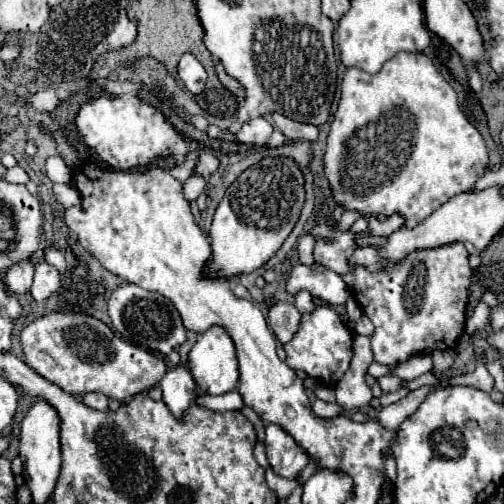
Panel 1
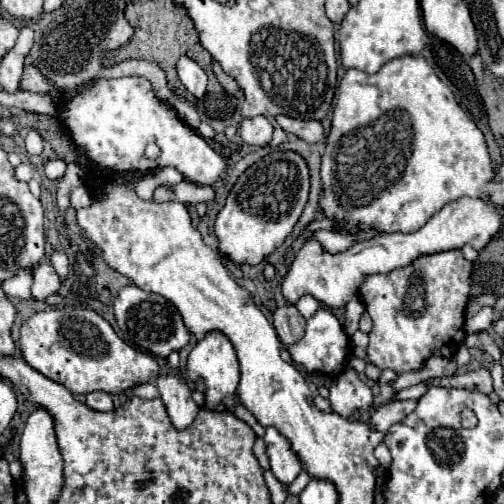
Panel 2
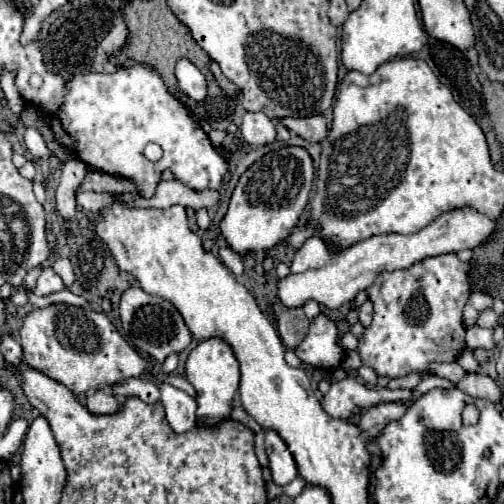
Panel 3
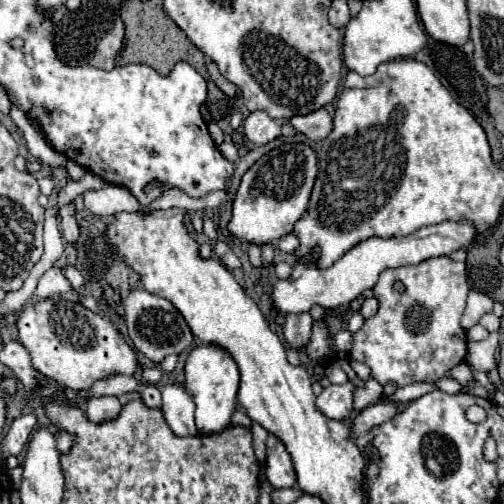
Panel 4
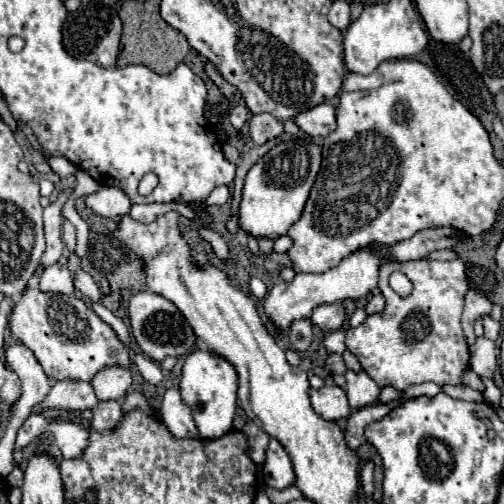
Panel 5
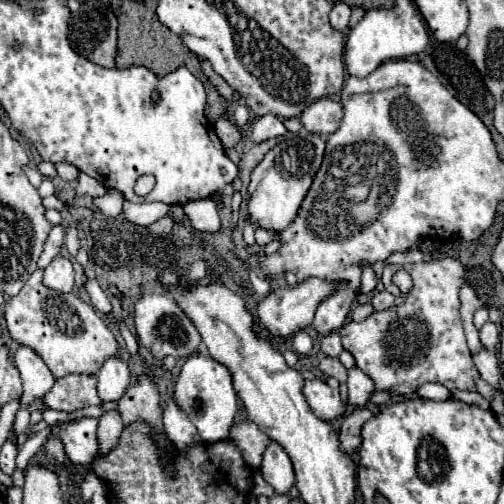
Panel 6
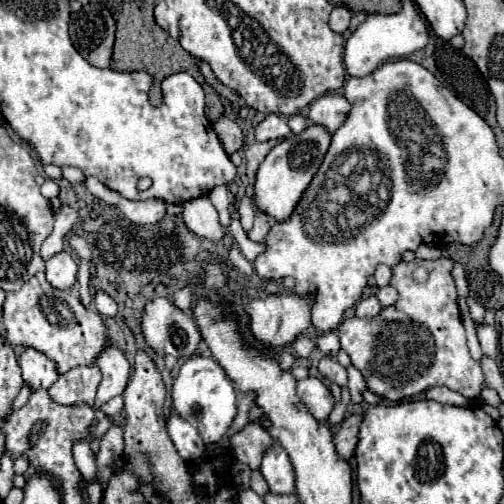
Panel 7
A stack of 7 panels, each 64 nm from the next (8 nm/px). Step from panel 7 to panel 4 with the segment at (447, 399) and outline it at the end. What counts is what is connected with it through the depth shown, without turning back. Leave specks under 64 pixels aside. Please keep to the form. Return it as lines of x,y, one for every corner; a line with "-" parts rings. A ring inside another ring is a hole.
422,382
422,384
408,384
404,388
398,388
394,394
394,402
412,402
428,392
434,392
436,386
432,382

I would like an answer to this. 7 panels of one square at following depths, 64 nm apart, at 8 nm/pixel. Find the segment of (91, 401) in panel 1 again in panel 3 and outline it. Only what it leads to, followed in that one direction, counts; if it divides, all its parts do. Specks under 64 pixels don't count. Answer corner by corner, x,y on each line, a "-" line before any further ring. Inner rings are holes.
94,390
94,392
88,392
88,402
86,402
86,408
100,416
100,414
114,414
120,406
114,398
114,394
110,394
108,390

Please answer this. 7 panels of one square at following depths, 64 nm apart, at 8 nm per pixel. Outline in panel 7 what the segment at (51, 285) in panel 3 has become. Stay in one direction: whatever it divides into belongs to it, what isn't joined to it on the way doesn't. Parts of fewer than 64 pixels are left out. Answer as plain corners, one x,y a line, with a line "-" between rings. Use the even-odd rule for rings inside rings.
58,252
46,260
46,278
54,288
68,290
74,286
78,274
78,258
72,252

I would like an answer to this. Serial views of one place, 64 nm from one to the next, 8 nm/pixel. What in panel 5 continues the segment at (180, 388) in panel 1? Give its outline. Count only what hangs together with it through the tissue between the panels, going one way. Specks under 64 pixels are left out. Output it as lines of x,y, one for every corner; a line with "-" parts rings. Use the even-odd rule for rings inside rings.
176,388
166,390
160,406
160,420
174,438
198,438
192,412
188,412
188,406
180,400
180,392

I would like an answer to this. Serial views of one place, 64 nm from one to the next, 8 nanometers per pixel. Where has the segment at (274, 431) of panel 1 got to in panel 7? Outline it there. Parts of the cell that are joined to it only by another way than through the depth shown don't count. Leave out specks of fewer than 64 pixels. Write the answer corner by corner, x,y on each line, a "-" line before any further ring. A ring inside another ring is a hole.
276,442
264,452
260,472
274,494
292,494
294,492
294,468
286,450

